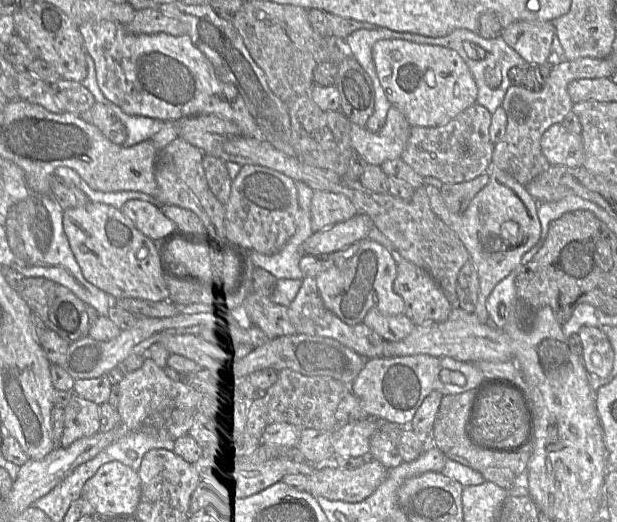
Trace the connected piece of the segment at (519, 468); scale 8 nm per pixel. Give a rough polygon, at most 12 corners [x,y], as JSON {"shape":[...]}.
{"shape":[[477,389],[444,395],[433,422],[434,445],[481,472],[506,467],[522,478],[531,452],[479,449],[467,436]]}

